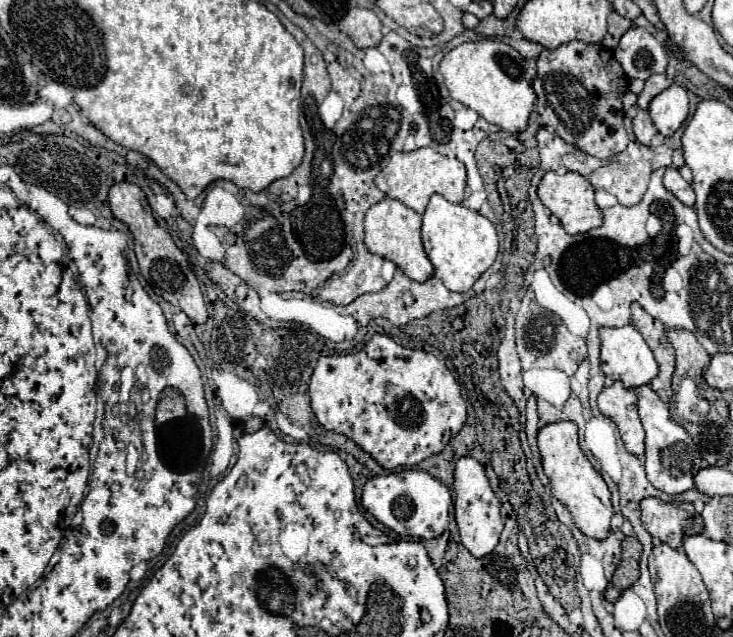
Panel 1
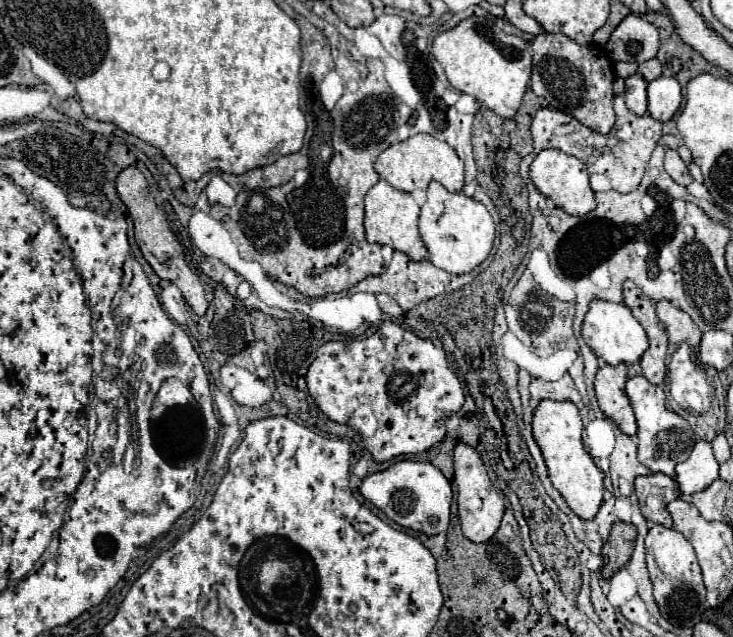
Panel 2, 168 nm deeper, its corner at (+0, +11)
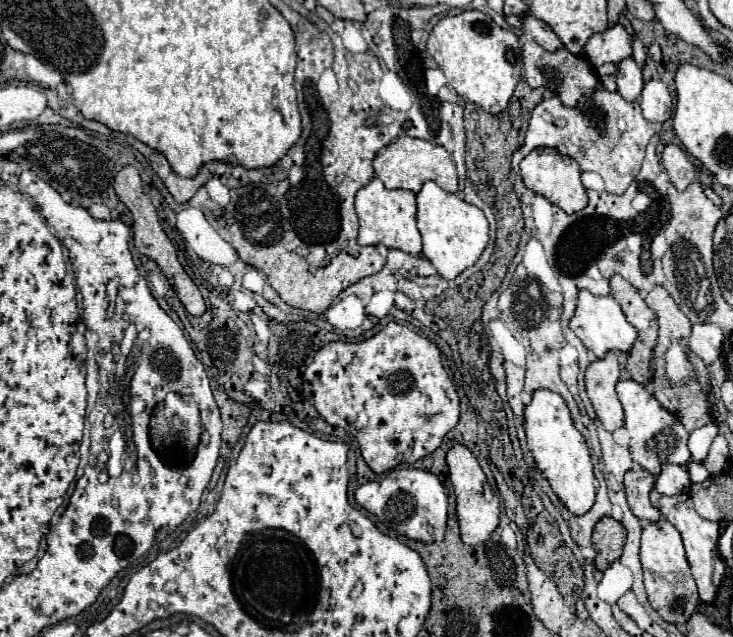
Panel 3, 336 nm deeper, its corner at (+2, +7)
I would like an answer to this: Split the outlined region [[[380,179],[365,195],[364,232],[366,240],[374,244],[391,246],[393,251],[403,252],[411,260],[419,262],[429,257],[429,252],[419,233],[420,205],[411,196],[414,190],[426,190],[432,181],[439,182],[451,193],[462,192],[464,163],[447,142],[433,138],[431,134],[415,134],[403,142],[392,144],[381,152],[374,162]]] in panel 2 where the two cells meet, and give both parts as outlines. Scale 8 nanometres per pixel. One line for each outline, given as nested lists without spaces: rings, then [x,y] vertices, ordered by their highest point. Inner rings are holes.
[[[415,134],[403,142],[392,144],[381,152],[374,162],[375,170],[383,179],[400,192],[426,190],[432,181],[439,182],[451,193],[462,192],[464,186],[464,163],[447,142],[433,138],[431,134]]]
[[[379,179],[365,195],[364,203],[364,232],[367,241],[391,246],[393,251],[403,252],[415,262],[428,259],[429,252],[421,239],[418,227],[421,204],[416,202],[410,193],[400,192],[387,181]]]

